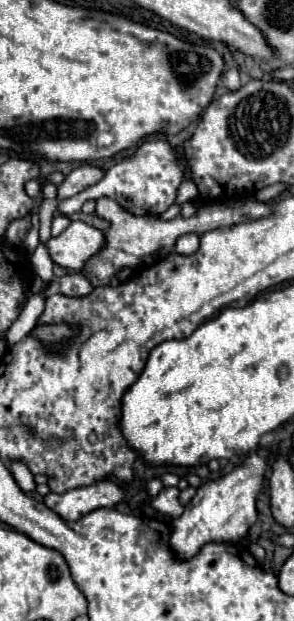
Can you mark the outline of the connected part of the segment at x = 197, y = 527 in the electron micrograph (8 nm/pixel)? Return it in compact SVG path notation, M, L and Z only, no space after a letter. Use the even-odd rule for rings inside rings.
M259 451L255 455L249 455L243 465L235 467L231 473L203 483L195 497L185 507L183 515L173 519L173 533L169 537L169 549L173 549L175 557L181 557L181 561L187 561L189 557L195 557L203 545L207 543L237 543L241 537L247 535L247 531L257 521L257 493L261 491L263 473L267 467L267 455L265 451Z

